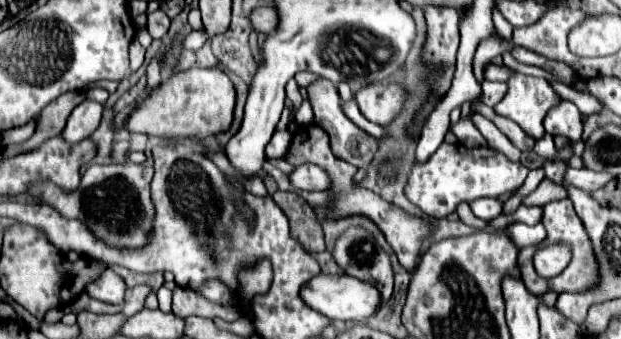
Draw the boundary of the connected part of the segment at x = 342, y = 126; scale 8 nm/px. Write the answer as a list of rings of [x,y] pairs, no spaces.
[[[319,78],[315,80],[313,84],[307,86],[307,96],[309,96],[309,102],[313,106],[313,112],[315,112],[315,122],[329,134],[331,138],[331,150],[337,158],[349,162],[349,164],[355,164],[357,168],[361,168],[363,164],[369,164],[373,160],[373,152],[377,150],[377,140],[373,136],[369,136],[365,130],[361,130],[359,126],[355,126],[341,110],[341,98],[339,98],[339,92],[337,92],[337,86],[325,78]]]

